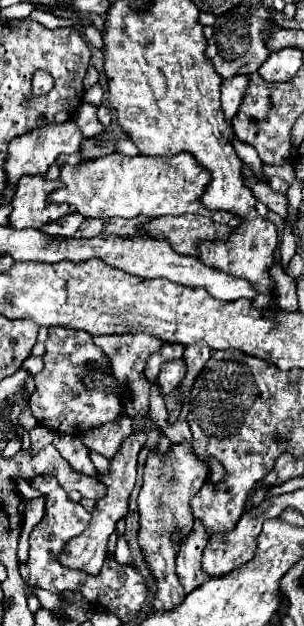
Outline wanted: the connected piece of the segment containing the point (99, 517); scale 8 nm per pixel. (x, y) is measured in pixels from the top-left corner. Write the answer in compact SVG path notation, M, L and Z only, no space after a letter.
M138 433L138 435L130 435L122 441L122 449L118 451L118 455L110 461L110 473L108 475L98 475L100 481L106 485L108 493L106 497L102 497L94 511L92 511L92 521L90 521L90 527L86 529L86 533L70 539L66 543L66 549L62 551L62 563L66 567L76 567L76 569L82 569L86 573L98 573L102 563L104 563L104 557L106 557L106 543L108 543L108 537L110 533L116 529L116 521L122 519L126 513L128 513L128 499L130 499L130 493L134 489L134 483L136 483L136 457L142 449L142 445L146 443L146 435L144 433Z

